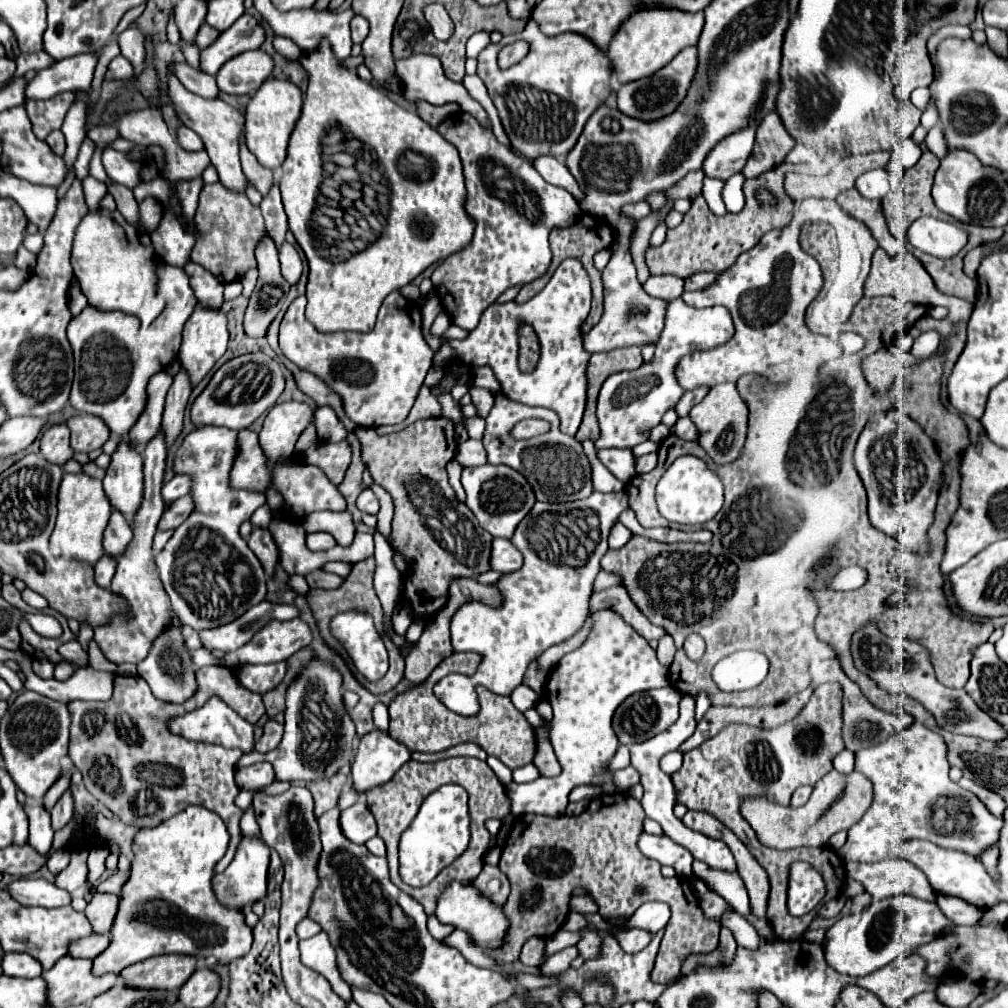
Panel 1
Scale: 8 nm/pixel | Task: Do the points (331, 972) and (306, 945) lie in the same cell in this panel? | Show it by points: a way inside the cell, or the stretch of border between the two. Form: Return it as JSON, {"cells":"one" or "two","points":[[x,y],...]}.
{"cells":"one","points":[[320,955]]}

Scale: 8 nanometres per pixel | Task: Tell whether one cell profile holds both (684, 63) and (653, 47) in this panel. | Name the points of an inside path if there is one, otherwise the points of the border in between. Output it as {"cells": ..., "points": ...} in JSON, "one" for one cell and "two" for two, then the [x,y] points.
{"cells":"two","points":[[632,81],[651,77],[662,67],[670,63],[674,57],[677,57],[678,53],[682,52],[682,49],[697,46]]}

